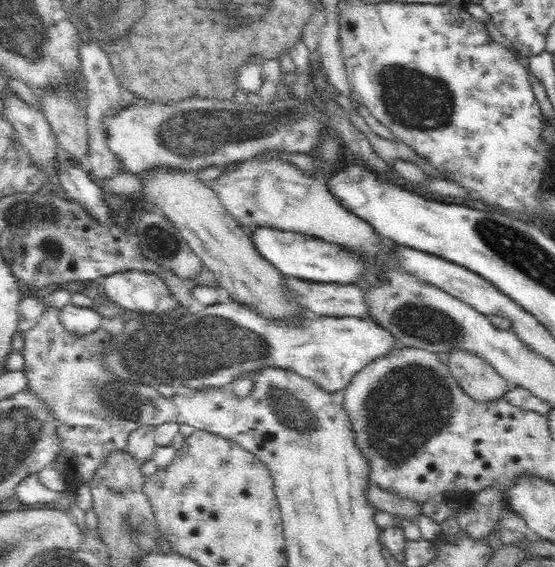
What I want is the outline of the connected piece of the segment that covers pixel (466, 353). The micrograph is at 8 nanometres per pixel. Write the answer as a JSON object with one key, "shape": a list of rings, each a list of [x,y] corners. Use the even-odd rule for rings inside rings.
{"shape":[[[453,347],[448,351],[448,364],[461,386],[475,398],[488,400],[506,395],[508,380],[479,352]]]}

